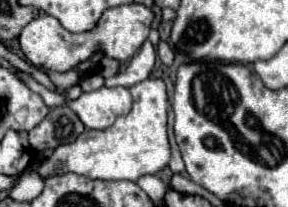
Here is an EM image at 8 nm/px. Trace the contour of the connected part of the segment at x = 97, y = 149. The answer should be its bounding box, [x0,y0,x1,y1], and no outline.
[28,78,170,182]

